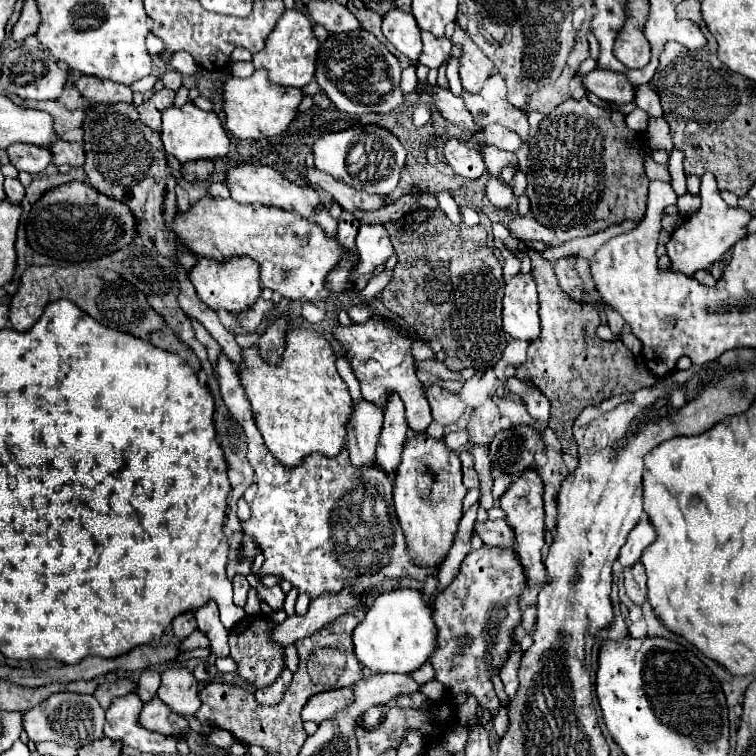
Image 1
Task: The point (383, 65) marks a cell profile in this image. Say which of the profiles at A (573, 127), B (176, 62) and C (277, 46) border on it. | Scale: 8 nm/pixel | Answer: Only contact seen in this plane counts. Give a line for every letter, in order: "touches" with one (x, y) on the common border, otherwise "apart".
A: apart
B: apart
C: touches (316, 60)

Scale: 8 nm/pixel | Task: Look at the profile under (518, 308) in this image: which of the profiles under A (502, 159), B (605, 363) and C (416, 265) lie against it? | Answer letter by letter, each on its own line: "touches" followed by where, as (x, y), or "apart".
A: apart
B: touches (538, 308)
C: touches (501, 312)

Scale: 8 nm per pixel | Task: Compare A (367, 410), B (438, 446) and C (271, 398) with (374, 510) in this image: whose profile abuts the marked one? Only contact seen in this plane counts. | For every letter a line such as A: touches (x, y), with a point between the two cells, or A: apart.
A: touches (352, 462)
B: touches (404, 534)
C: touches (264, 440)

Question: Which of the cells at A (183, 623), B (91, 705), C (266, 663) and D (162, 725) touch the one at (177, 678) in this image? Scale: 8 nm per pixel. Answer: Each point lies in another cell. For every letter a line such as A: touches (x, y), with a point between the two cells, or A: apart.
A: apart
B: apart
C: apart
D: touches (170, 707)

